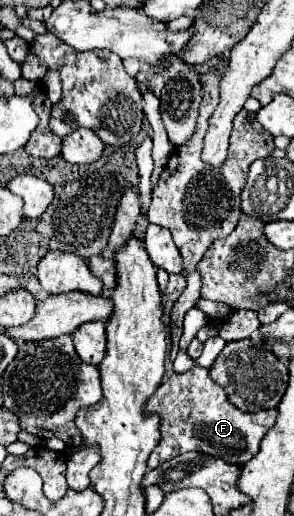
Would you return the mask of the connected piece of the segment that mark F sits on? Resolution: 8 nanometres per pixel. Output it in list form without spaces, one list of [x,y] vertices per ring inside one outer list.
[[[193,368],[183,374],[173,374],[151,396],[147,410],[161,416],[163,430],[163,438],[149,458],[149,468],[155,468],[189,450],[219,456],[231,464],[245,464],[245,460],[251,460],[259,452],[265,432],[277,420],[277,410],[261,410],[251,414],[231,406],[227,392],[213,382],[207,368]]]

